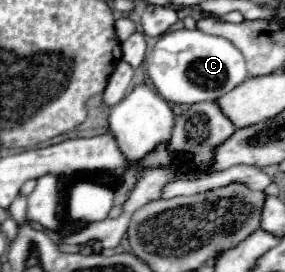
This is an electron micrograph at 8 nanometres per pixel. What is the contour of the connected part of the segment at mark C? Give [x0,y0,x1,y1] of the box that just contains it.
[146,28,248,104]

